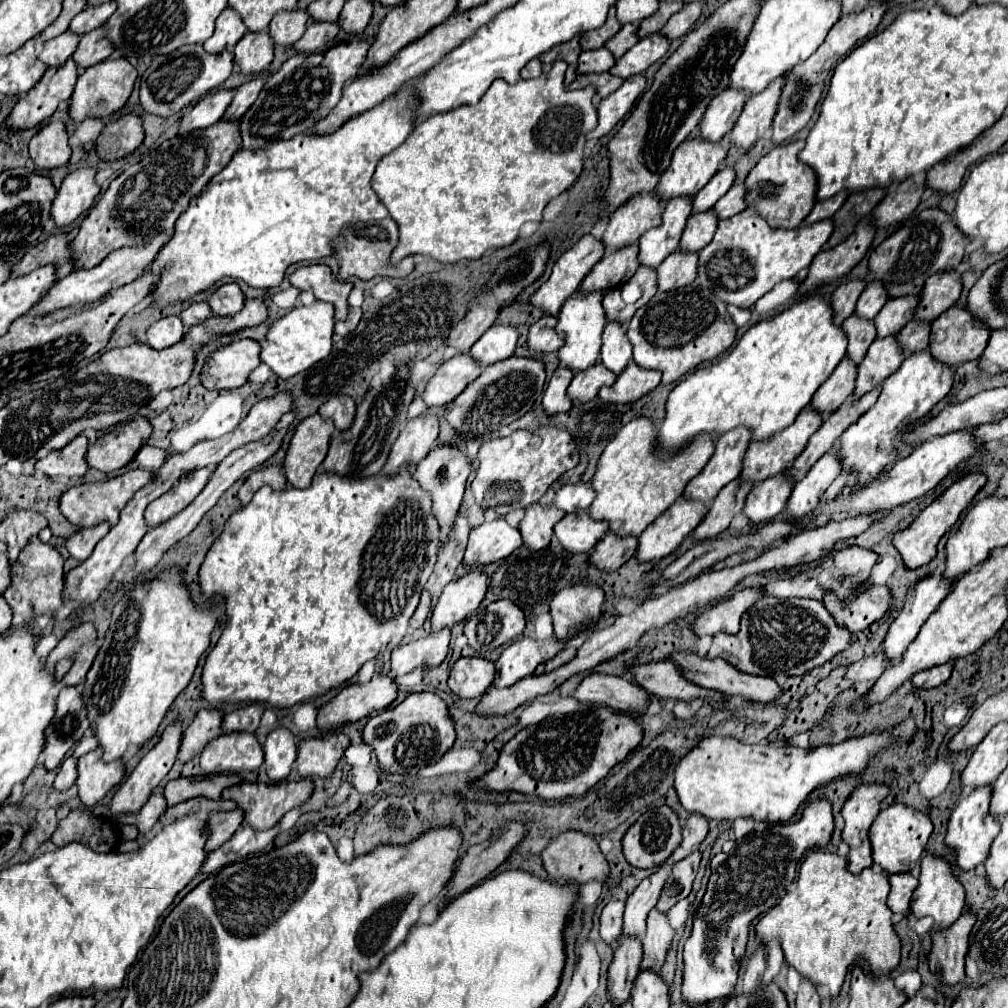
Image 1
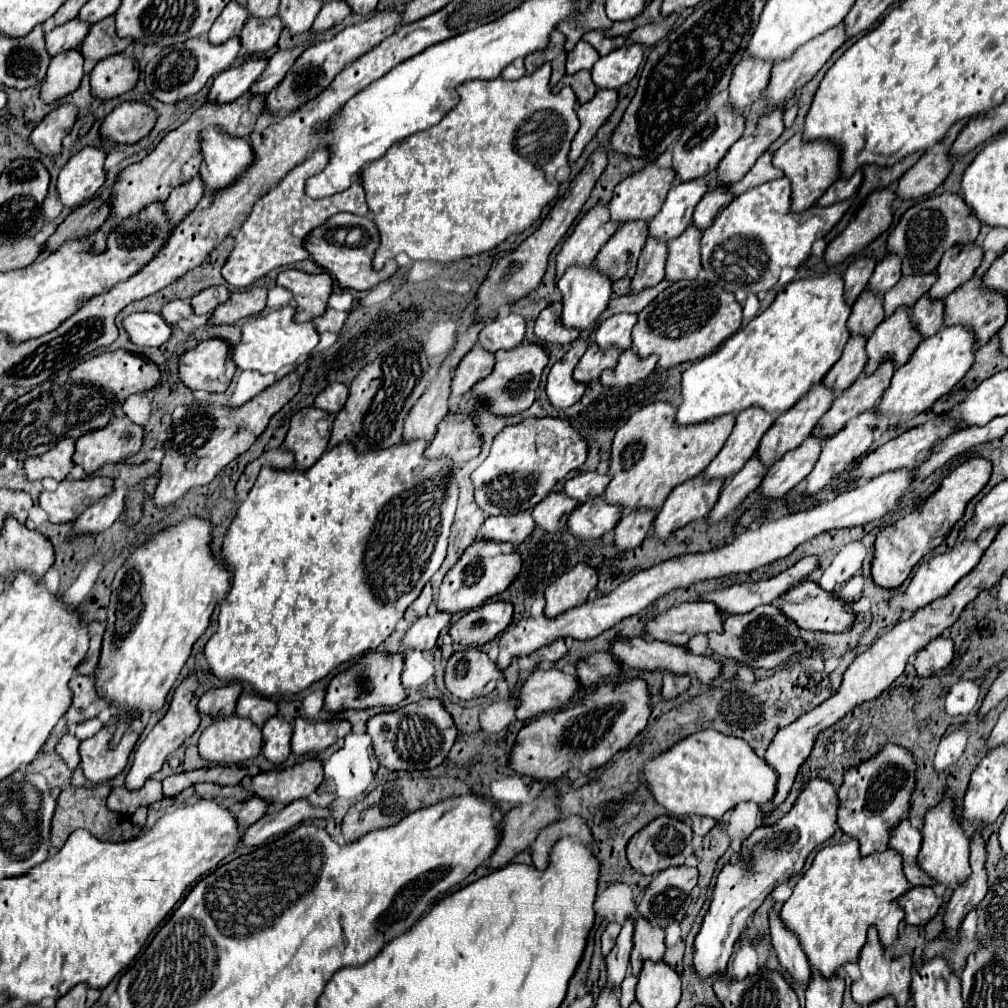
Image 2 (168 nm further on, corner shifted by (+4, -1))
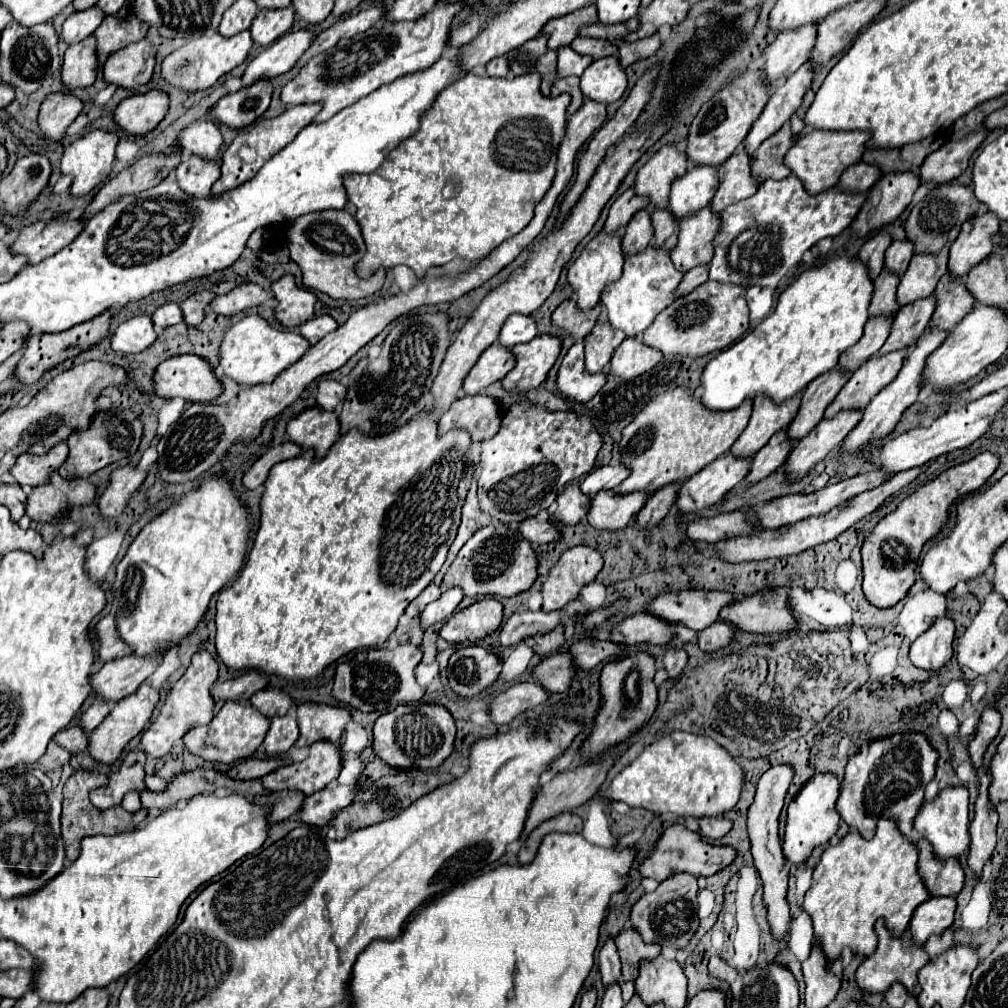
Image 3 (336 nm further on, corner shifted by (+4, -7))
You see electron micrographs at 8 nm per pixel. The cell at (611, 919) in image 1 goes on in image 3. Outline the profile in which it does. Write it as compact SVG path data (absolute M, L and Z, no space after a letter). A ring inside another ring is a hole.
M607 938L605 946L601 948L601 952L599 952L599 970L601 970L601 980L603 980L605 986L619 980L621 960L619 960L619 954L617 954L615 938Z

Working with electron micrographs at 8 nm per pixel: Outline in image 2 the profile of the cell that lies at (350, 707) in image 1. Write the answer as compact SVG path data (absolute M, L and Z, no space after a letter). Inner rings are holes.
M367 652L365 656L357 658L347 670L337 672L331 678L331 684L327 688L325 708L335 714L345 708L371 708L371 706L385 706L393 708L399 706L407 692L401 684L401 670L403 670L403 654L389 654L389 652Z

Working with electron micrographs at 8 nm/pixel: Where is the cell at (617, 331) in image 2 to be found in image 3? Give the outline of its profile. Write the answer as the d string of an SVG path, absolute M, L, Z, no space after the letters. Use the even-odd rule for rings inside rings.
M649 246L645 252L629 256L625 260L621 278L607 286L601 294L601 302L609 310L609 322L613 330L623 330L627 338L641 336L643 330L655 320L655 316L677 298L673 296L673 290L677 288L681 278L683 274L673 268L673 262L665 254L665 250Z

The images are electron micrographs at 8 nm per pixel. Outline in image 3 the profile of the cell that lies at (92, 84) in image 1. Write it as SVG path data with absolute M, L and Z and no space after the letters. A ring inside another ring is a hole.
M141 40L111 54L103 66L103 78L107 84L115 84L125 90L137 90L149 82L153 66L155 48L147 40Z

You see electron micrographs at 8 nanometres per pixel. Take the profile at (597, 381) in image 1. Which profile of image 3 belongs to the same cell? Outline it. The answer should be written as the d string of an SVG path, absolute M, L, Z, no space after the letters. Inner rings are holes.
M601 312L593 332L585 338L585 372L589 374L605 372L613 352L627 338L623 332L613 330L605 318L605 312Z

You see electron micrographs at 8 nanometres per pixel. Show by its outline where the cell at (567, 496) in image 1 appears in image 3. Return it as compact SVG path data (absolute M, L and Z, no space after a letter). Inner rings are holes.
M617 462L617 464L607 464L607 466L601 466L601 468L595 468L593 472L589 472L583 480L581 480L581 484L579 484L579 488L581 488L581 492L585 494L585 496L589 496L589 498L593 498L597 492L601 492L601 490L609 490L609 488L615 488L623 478L627 478L629 476L629 470L621 464L621 462Z

